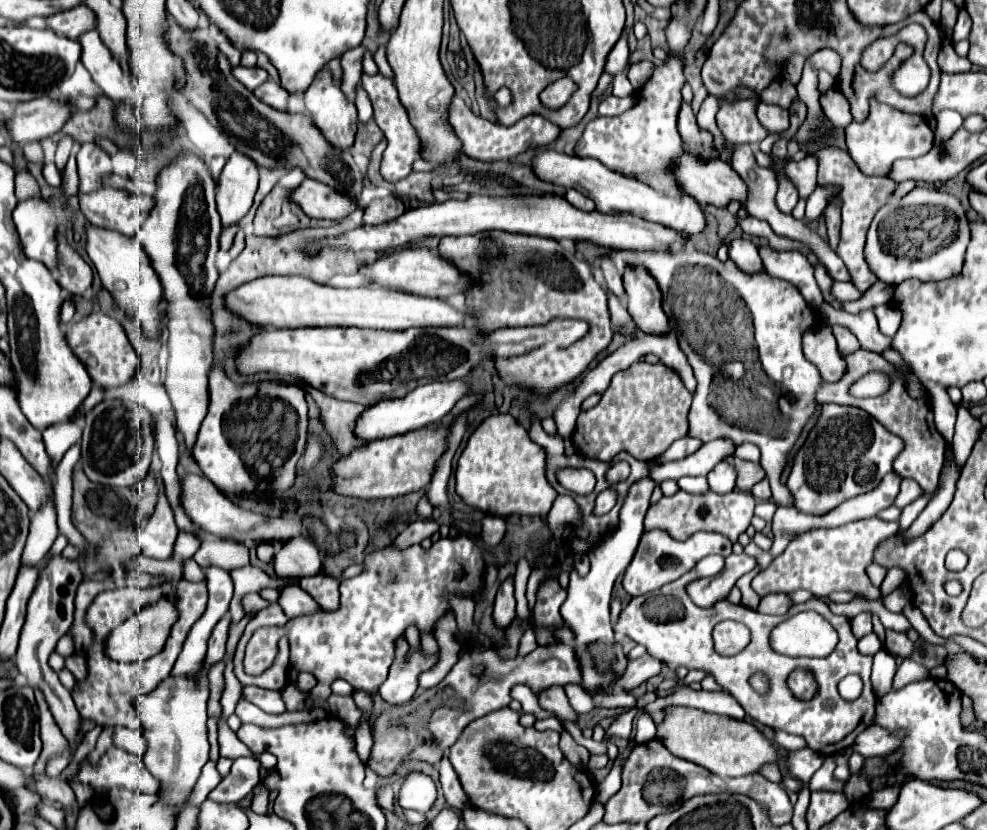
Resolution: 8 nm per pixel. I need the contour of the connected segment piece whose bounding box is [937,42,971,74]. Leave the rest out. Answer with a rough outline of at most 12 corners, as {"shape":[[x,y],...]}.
{"shape":[[947,42],[937,58],[941,72],[967,72],[971,62]]}

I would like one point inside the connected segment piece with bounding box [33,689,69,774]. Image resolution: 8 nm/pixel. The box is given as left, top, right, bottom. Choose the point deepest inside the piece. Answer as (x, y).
(53, 742)

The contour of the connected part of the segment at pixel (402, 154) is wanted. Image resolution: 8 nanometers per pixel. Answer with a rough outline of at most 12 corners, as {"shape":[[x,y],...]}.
{"shape":[[363,74],[377,126],[389,142],[381,176],[397,182],[419,160],[419,138],[383,74]]}

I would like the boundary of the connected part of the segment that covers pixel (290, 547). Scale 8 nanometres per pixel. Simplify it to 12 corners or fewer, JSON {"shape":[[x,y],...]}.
{"shape":[[303,536],[273,560],[277,576],[321,572],[319,550]]}

